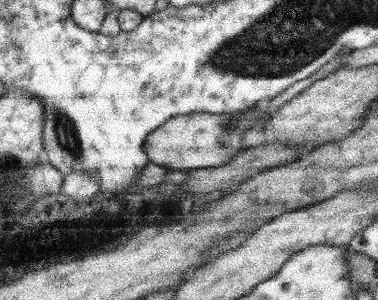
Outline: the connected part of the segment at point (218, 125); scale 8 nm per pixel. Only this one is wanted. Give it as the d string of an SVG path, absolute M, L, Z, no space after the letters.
M267 102L230 114L194 113L188 116L177 116L149 136L146 145L147 153L153 164L171 170L179 169L187 172L223 167L231 163L243 149L247 149L243 147L245 132L249 133L251 128L255 131L264 129L271 118L273 113L267 113Z

